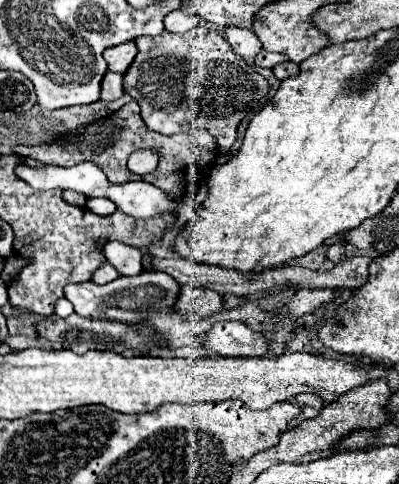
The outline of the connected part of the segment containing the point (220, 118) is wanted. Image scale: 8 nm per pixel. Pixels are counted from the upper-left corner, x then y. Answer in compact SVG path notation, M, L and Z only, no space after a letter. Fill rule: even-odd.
M196 26L184 34L164 30L158 36L140 36L134 42L138 46L138 54L124 74L124 90L138 102L146 126L152 132L166 136L182 134L194 128L206 128L216 138L220 152L230 152L236 142L236 132L242 118L254 104L258 106L260 100L268 96L268 80L254 66L236 56L218 30L208 30L206 26Z

